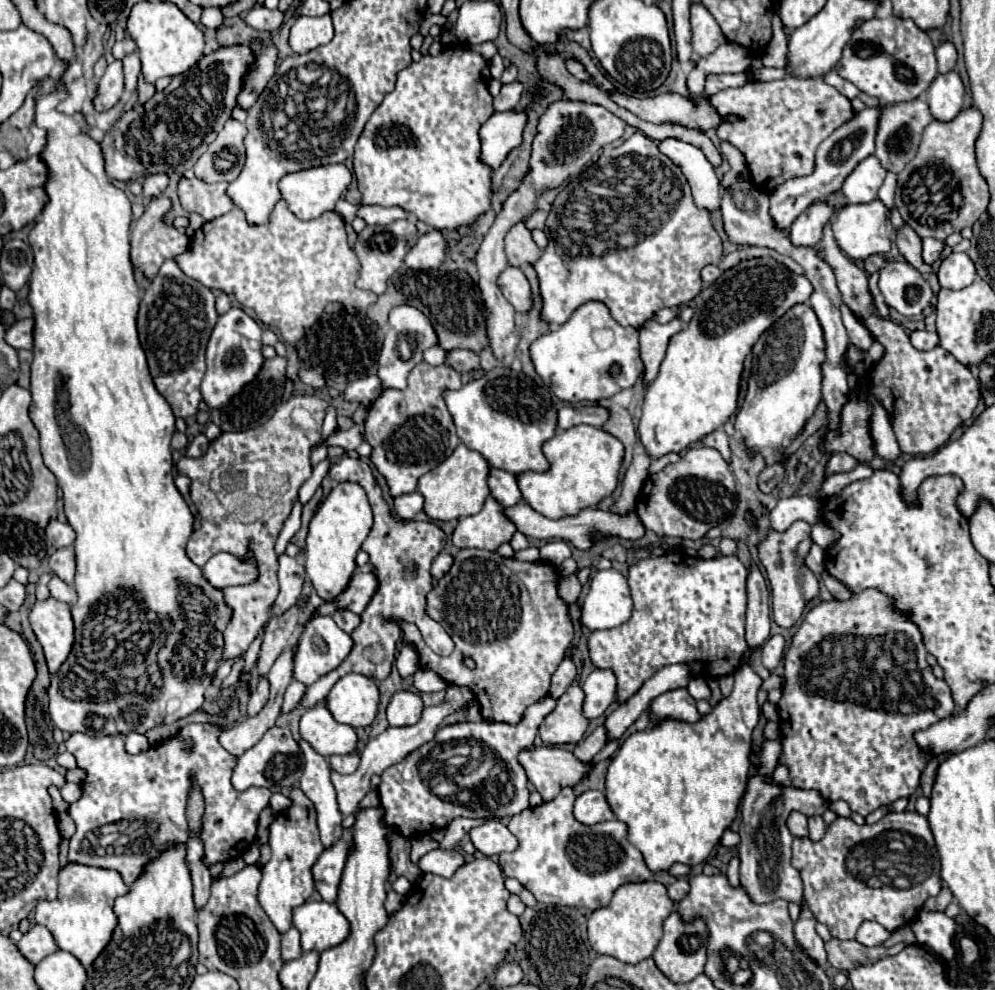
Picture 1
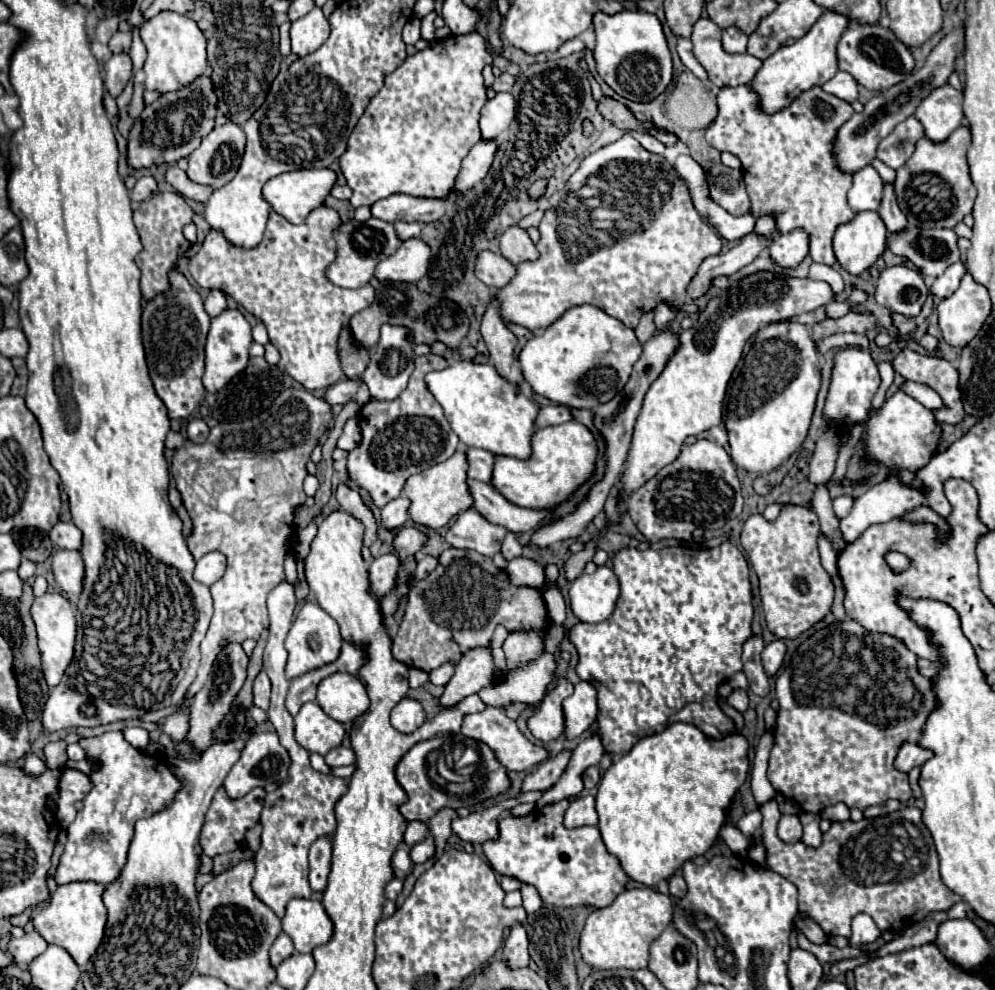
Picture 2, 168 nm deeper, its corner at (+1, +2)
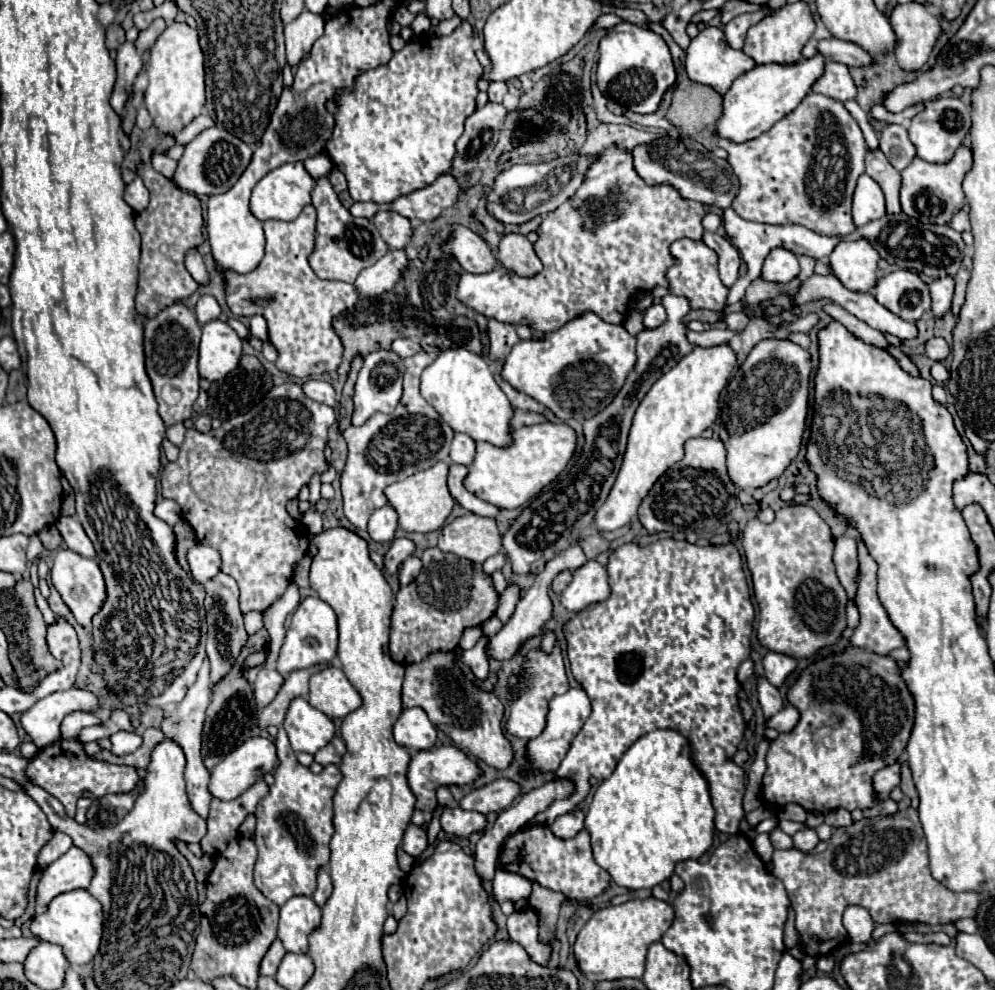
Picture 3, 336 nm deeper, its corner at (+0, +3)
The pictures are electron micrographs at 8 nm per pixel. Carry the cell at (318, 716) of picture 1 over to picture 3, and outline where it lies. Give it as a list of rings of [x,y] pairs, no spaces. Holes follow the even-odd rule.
[[[306,698],[292,700],[282,726],[288,732],[294,752],[308,754],[316,754],[320,748],[324,748],[336,732],[334,722],[326,714],[310,706]]]

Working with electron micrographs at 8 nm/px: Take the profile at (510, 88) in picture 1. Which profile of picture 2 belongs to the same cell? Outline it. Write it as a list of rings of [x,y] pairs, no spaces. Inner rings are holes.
[[[497,93],[487,105],[481,109],[481,139],[493,141],[507,133],[513,117],[515,117],[515,99],[511,93]]]

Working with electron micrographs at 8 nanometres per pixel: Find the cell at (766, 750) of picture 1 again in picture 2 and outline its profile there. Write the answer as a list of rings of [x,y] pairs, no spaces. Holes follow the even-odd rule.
[[[775,801],[765,803],[759,811],[763,815],[759,833],[765,845],[767,867],[797,887],[799,911],[813,919],[825,935],[849,937],[849,923],[857,913],[871,915],[881,931],[905,929],[929,913],[949,911],[951,905],[961,901],[939,877],[939,859],[931,833],[921,821],[921,811],[915,807],[909,807],[909,817],[889,813],[859,823],[831,823],[831,829],[823,835],[823,843],[817,849],[801,841],[783,843],[777,837],[779,809]]]

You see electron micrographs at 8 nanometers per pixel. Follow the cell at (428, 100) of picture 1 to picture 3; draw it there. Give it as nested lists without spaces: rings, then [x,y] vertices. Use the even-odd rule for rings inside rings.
[[[462,22],[460,28],[456,28],[450,36],[424,36],[420,38],[420,42],[408,42],[404,50],[400,52],[394,52],[392,60],[388,64],[384,64],[382,68],[376,68],[376,70],[370,70],[370,72],[364,72],[362,76],[358,76],[354,88],[350,94],[342,94],[340,100],[338,100],[338,106],[332,106],[328,104],[328,108],[334,112],[336,116],[336,126],[334,126],[334,136],[328,144],[328,156],[332,160],[332,164],[346,176],[348,180],[348,192],[350,196],[356,200],[356,202],[376,202],[376,204],[388,204],[404,194],[410,194],[414,190],[420,190],[420,188],[426,188],[430,186],[438,176],[442,176],[444,172],[448,172],[452,168],[452,162],[454,162],[454,156],[456,156],[456,142],[460,140],[460,136],[464,134],[464,120],[476,112],[476,96],[478,96],[478,80],[480,76],[484,74],[484,68],[480,66],[476,54],[474,54],[474,48],[472,48],[472,26],[470,22]]]

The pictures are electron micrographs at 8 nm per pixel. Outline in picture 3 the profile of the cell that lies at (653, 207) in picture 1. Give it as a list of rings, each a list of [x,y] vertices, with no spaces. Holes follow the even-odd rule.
[[[618,146],[604,148],[604,150],[592,160],[592,164],[590,164],[590,168],[588,168],[588,172],[586,172],[586,176],[584,176],[584,182],[582,182],[582,186],[576,190],[576,194],[570,196],[564,204],[560,204],[556,210],[544,214],[544,220],[542,220],[540,228],[536,230],[540,238],[538,238],[538,242],[534,244],[534,250],[536,250],[538,258],[540,258],[542,264],[544,264],[542,272],[538,272],[536,276],[530,276],[530,278],[518,276],[516,272],[512,272],[512,270],[508,270],[508,268],[504,268],[504,266],[500,266],[500,268],[496,268],[496,270],[492,270],[492,272],[486,272],[486,274],[468,274],[468,272],[464,272],[464,274],[462,274],[462,280],[458,282],[458,300],[462,300],[468,308],[472,308],[472,310],[484,314],[486,318],[496,318],[496,320],[500,320],[500,322],[514,324],[514,326],[520,326],[520,324],[522,324],[522,326],[530,326],[532,330],[542,332],[542,334],[562,328],[568,320],[572,320],[572,318],[584,314],[584,312],[596,312],[602,320],[606,320],[606,322],[610,322],[610,324],[624,324],[626,314],[632,310],[630,302],[632,302],[640,292],[650,292],[650,290],[656,288],[656,286],[668,288],[666,272],[668,272],[668,268],[670,268],[672,264],[678,262],[678,260],[670,254],[670,244],[676,242],[676,240],[680,240],[680,238],[702,240],[702,234],[704,234],[702,218],[704,218],[704,214],[706,214],[706,210],[704,210],[702,204],[698,204],[698,202],[694,202],[694,200],[682,198],[680,192],[678,192],[674,186],[670,186],[670,184],[658,184],[658,186],[646,184],[646,182],[638,176],[638,172],[636,172],[636,168],[634,168],[634,158],[632,158],[630,150],[618,148]]]

